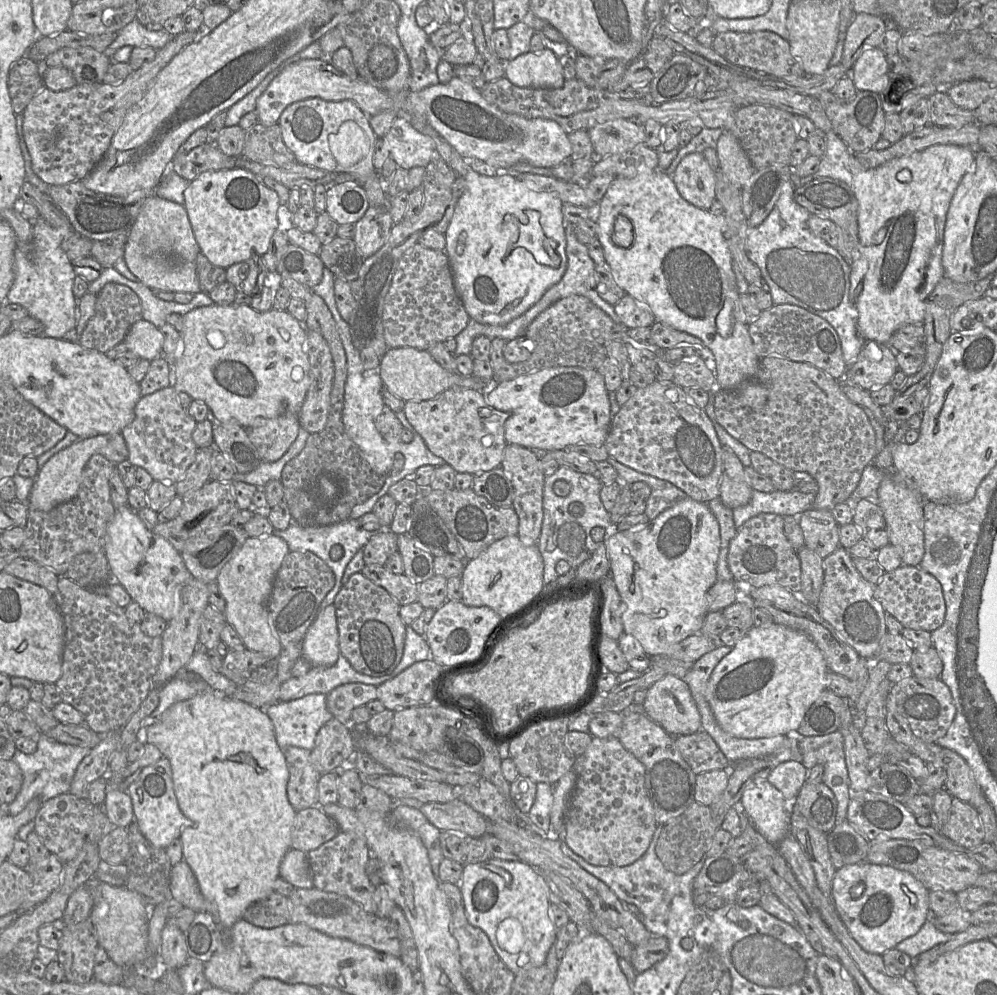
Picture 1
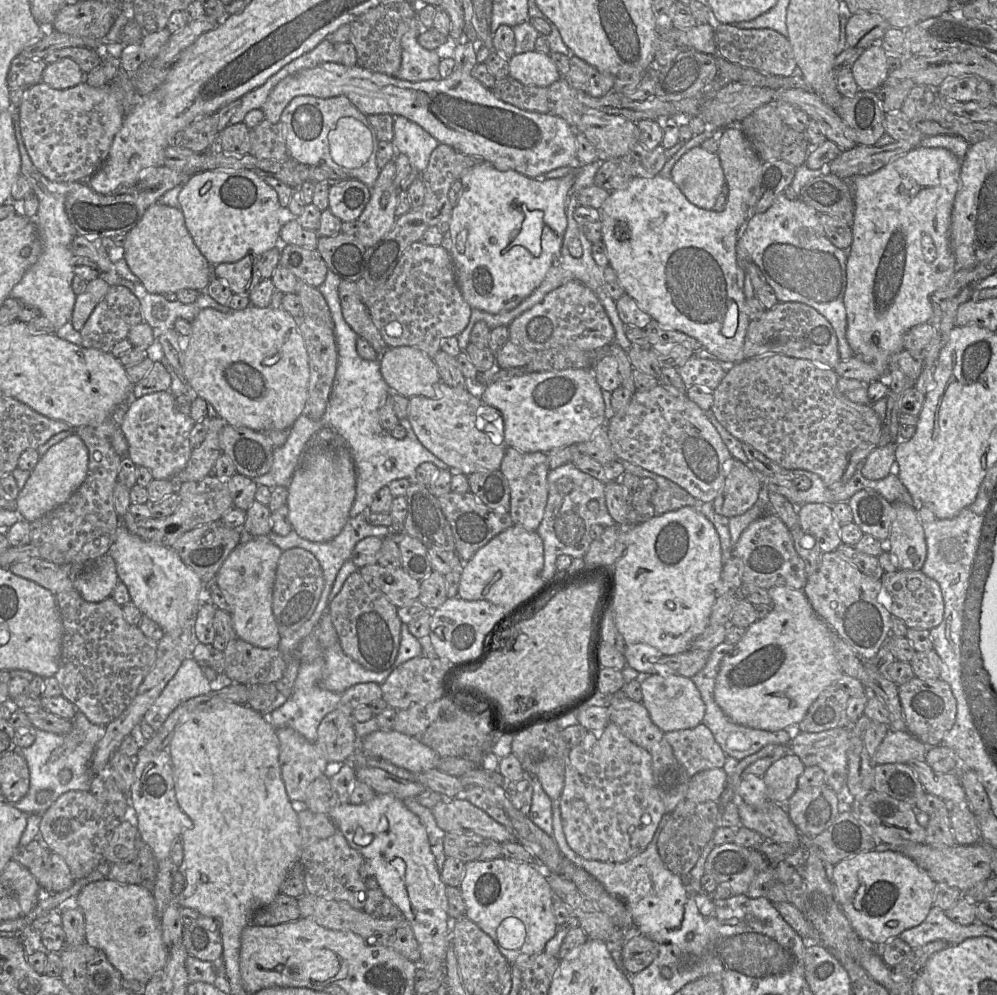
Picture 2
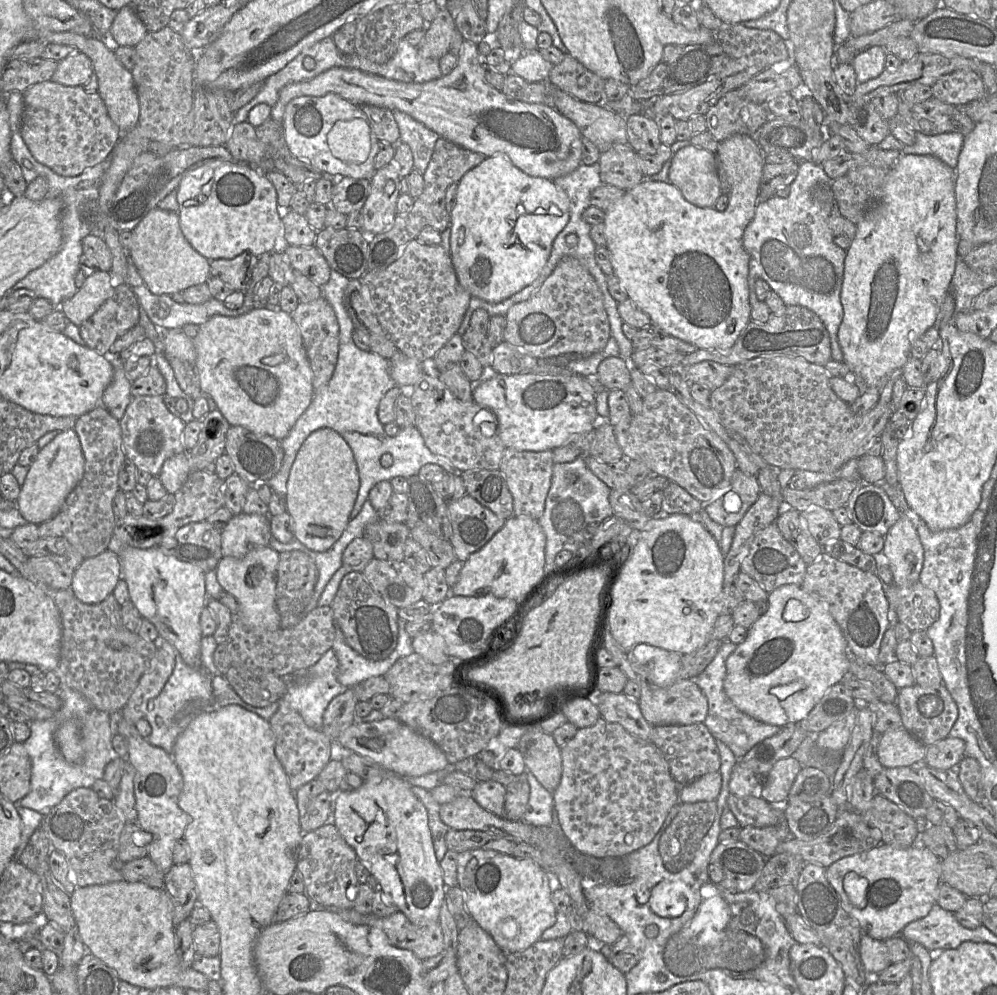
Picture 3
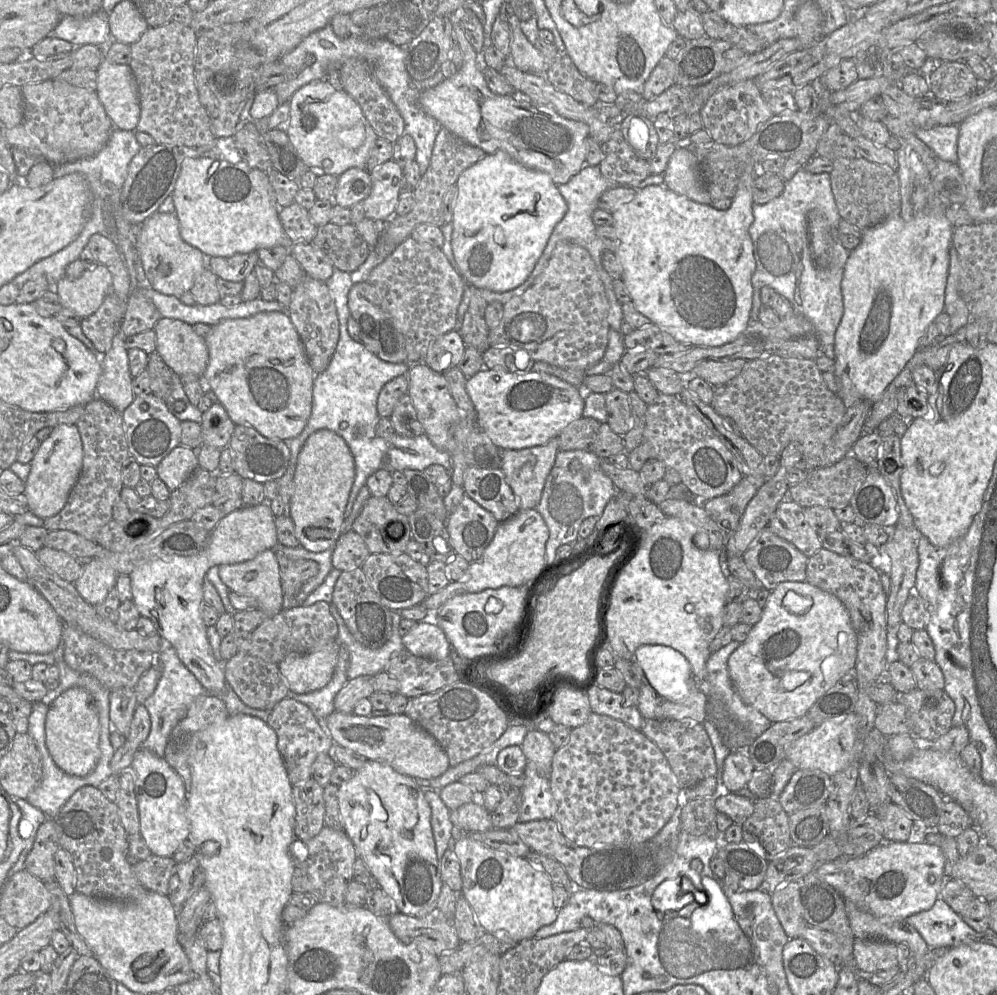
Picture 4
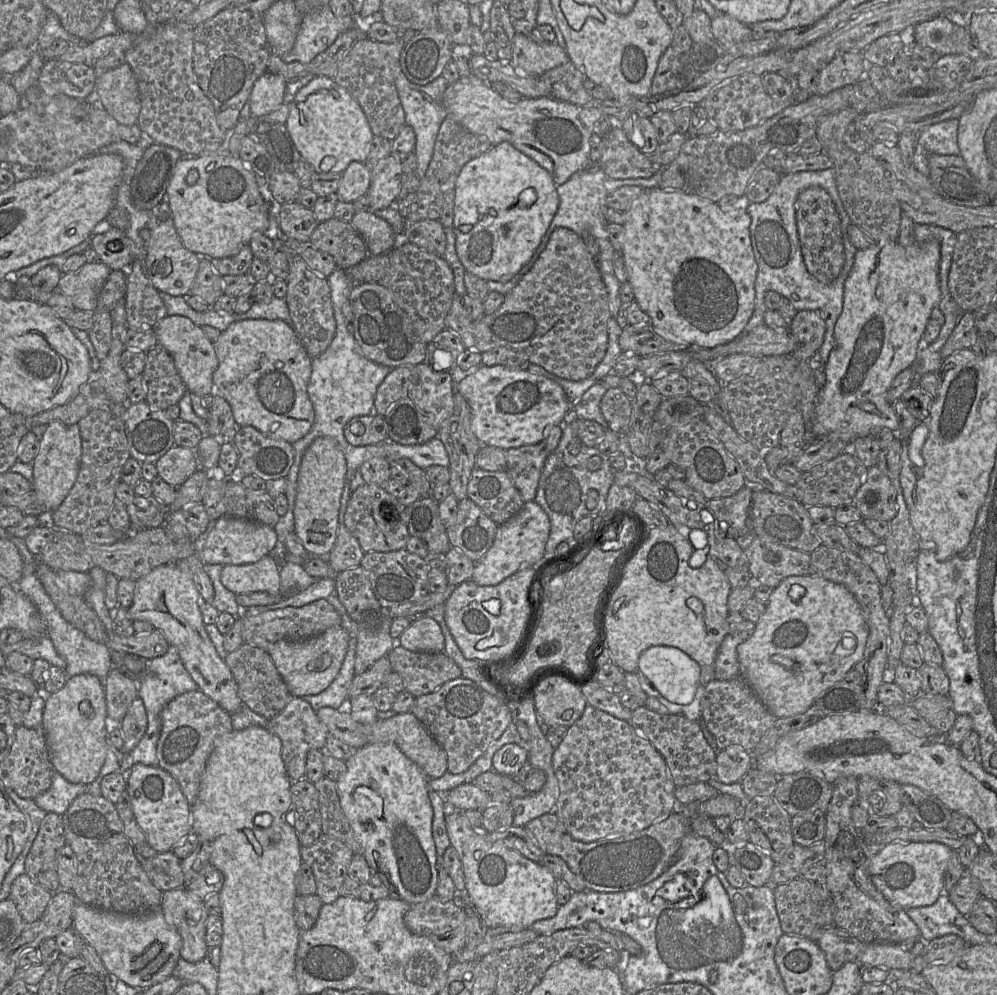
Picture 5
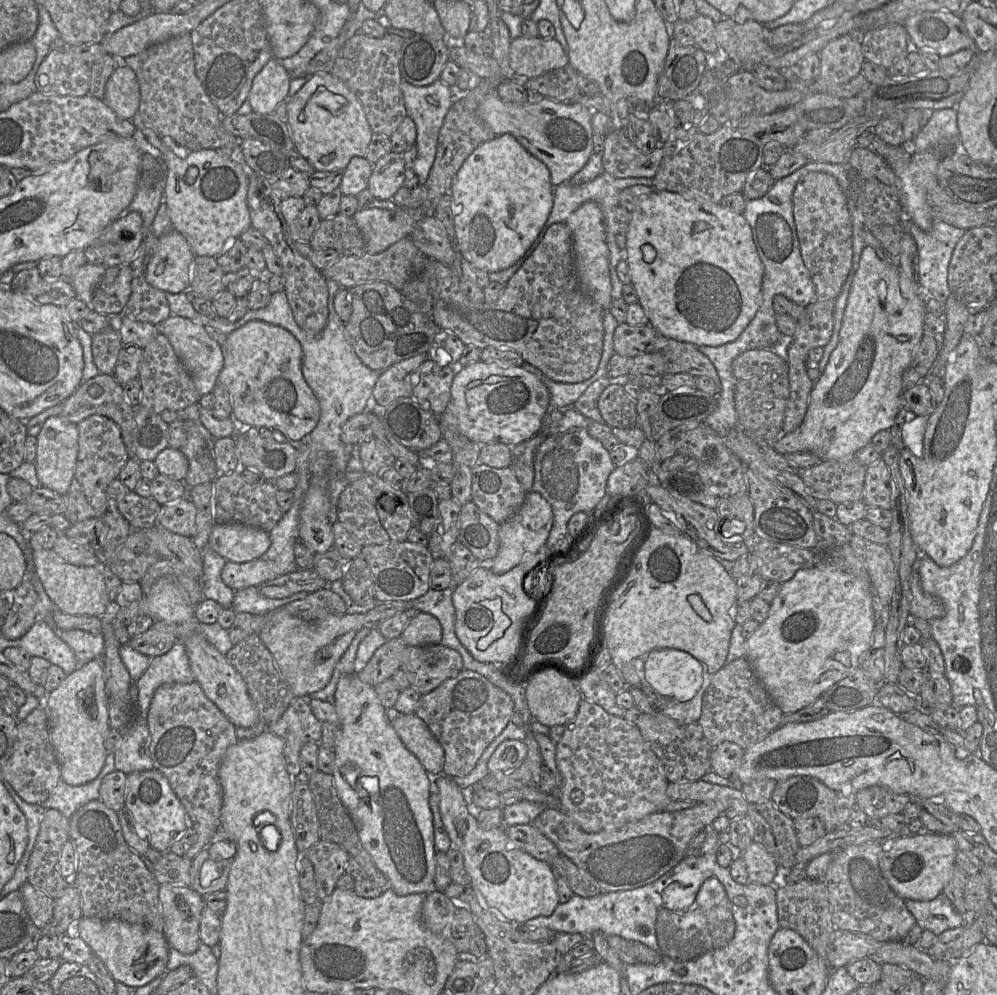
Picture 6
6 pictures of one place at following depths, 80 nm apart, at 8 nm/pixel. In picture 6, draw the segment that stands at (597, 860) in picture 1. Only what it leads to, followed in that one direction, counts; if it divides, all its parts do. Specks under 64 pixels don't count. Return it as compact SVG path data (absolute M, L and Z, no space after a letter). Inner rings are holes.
M583 698L579 704L576 718L566 725L566 729L561 741L556 749L557 767L560 772L560 789L558 788L558 809L569 816L586 833L598 833L601 831L616 831L630 822L638 821L652 813L660 812L665 809L670 801L666 790L668 781L664 777L657 756L651 750L649 744L644 740L640 731L629 724L623 717L618 717L606 712L601 706Z

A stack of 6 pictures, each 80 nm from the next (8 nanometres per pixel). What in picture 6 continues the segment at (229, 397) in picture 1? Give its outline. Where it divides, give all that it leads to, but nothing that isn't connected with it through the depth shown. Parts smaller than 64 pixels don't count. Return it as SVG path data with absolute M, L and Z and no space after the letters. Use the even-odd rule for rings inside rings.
M252 320L227 335L223 344L224 366L218 383L224 385L231 398L233 418L240 427L266 427L280 431L290 441L299 441L316 427L320 404L302 372L303 351L300 342L285 328L260 320Z

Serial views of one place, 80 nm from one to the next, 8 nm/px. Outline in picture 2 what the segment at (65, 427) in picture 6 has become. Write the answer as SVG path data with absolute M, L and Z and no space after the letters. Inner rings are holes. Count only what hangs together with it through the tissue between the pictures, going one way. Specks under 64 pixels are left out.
M75 432L51 446L39 458L16 499L17 510L22 518L28 522L33 522L65 503L84 482L87 470L88 448Z

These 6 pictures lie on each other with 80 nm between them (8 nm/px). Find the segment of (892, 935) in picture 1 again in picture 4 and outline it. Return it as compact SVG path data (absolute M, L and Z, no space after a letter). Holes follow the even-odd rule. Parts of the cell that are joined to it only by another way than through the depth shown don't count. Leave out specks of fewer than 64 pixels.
M892 842L880 844L861 857L840 857L831 862L819 863L813 872L820 880L832 886L845 901L869 911L882 922L897 922L933 907L947 881L944 865L944 854L938 845L926 842Z

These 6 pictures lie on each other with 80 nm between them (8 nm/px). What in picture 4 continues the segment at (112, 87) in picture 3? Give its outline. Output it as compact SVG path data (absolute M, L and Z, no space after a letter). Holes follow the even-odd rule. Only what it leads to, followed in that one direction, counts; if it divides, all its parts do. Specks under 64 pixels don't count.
M104 57L96 71L96 93L115 129L135 131L141 108L130 65L113 64Z

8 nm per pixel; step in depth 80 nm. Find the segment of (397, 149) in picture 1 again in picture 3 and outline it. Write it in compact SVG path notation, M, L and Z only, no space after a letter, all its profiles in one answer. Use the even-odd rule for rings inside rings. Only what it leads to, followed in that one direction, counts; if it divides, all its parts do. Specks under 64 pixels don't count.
M394 110L393 114L400 131L399 142L406 143L411 148L414 169L423 175L440 136L402 111Z

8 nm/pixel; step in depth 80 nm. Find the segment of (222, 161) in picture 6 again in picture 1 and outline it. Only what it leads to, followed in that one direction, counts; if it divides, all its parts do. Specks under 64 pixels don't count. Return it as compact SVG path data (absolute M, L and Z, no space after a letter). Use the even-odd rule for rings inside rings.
M245 168L206 171L192 180L184 191L184 207L201 252L215 266L228 268L255 254L262 256L269 248L274 232L285 218L286 206L279 202L278 194L268 188L259 177Z

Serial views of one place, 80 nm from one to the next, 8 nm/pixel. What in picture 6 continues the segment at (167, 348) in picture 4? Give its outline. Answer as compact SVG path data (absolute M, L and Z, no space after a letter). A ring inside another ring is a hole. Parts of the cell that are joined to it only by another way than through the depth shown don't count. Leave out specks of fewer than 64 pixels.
M171 314L157 326L159 332L164 334L169 340L177 357L191 376L199 394L203 396L211 393L224 366L221 345L208 335L205 326L195 323L186 317Z

